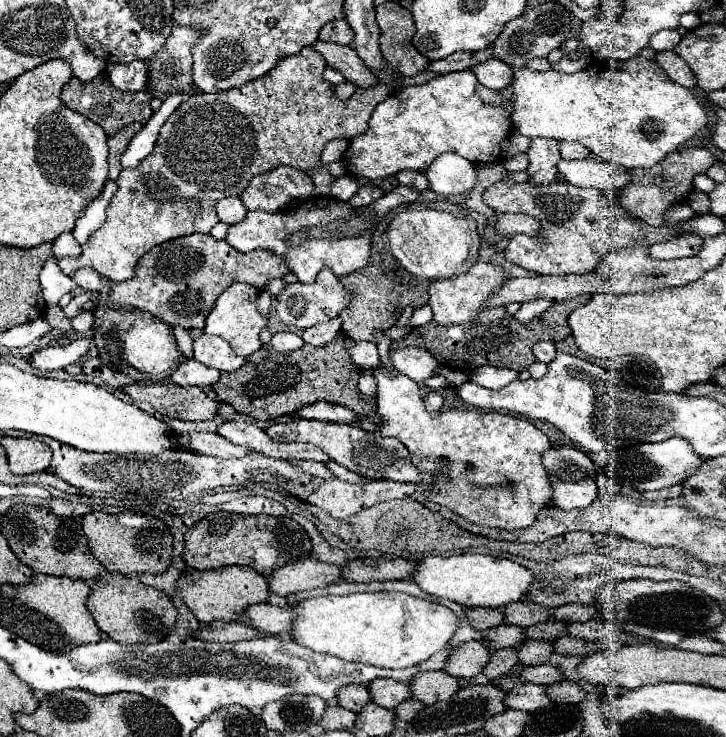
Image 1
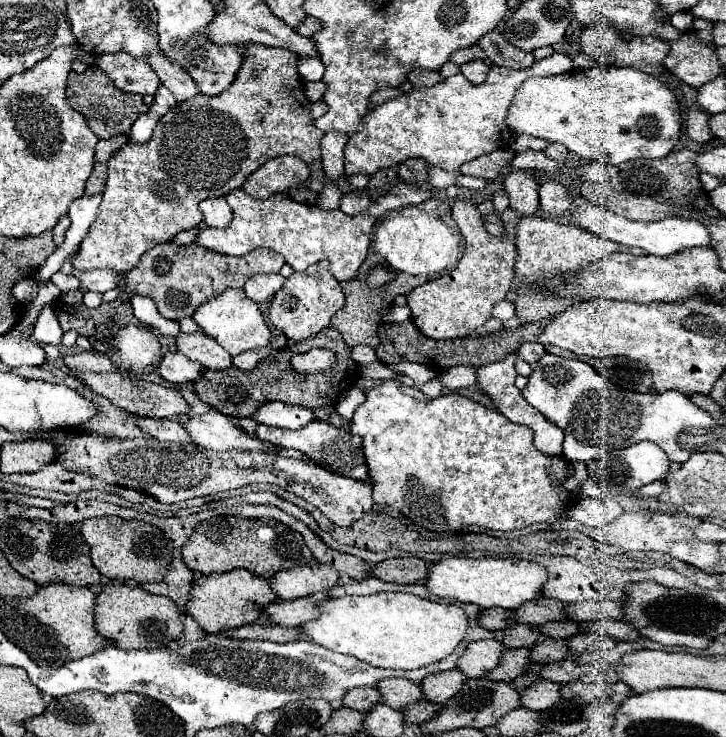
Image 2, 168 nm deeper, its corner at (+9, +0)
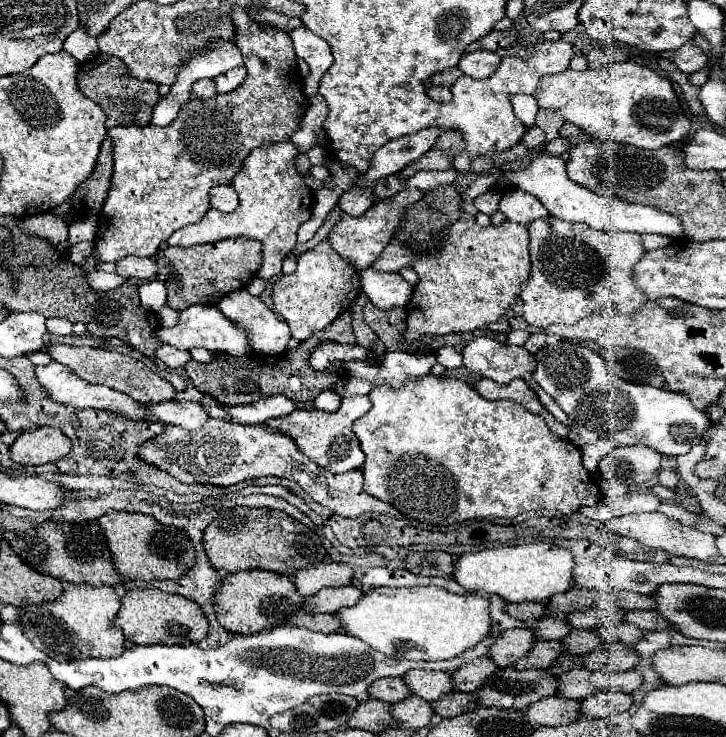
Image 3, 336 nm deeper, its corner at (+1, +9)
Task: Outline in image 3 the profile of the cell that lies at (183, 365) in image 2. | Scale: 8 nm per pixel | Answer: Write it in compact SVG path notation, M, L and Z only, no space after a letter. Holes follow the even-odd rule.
M164 344L164 346L160 346L160 348L156 350L156 358L158 358L162 364L166 364L168 368L184 368L184 364L188 364L192 356L190 356L190 352L186 352L186 350L178 350L178 348L174 348L174 346Z

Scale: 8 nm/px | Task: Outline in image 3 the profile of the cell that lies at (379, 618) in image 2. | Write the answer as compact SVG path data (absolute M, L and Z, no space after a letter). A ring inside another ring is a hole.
M436 586L374 588L358 604L334 614L348 636L360 638L374 650L404 660L448 660L478 644L490 632L488 598L478 594L452 594Z

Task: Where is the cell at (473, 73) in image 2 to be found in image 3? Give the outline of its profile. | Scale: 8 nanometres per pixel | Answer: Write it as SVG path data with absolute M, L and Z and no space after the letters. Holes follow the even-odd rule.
M476 50L476 52L470 52L466 54L460 62L458 62L458 68L472 76L472 78L488 78L496 66L500 64L500 56L496 52L486 52L486 50Z

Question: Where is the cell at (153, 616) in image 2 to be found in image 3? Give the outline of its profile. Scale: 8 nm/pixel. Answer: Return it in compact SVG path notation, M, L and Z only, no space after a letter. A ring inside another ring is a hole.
M156 588L128 590L120 598L120 612L114 618L114 624L122 628L124 636L140 646L148 644L190 644L200 642L208 634L208 620L202 614L200 606L194 600L188 600L180 594L168 594Z

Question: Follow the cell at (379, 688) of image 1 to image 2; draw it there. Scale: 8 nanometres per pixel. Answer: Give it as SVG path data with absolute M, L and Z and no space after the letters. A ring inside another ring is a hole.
M386 679L376 687L382 693L382 701L392 709L404 709L422 699L422 687L408 679Z

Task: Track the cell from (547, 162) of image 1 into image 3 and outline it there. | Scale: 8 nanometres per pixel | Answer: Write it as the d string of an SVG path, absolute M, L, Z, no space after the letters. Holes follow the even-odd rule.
M506 192L500 200L500 212L504 212L506 220L510 222L520 222L520 224L530 224L530 220L538 220L548 216L548 210L542 206L542 202L528 194L528 192Z

